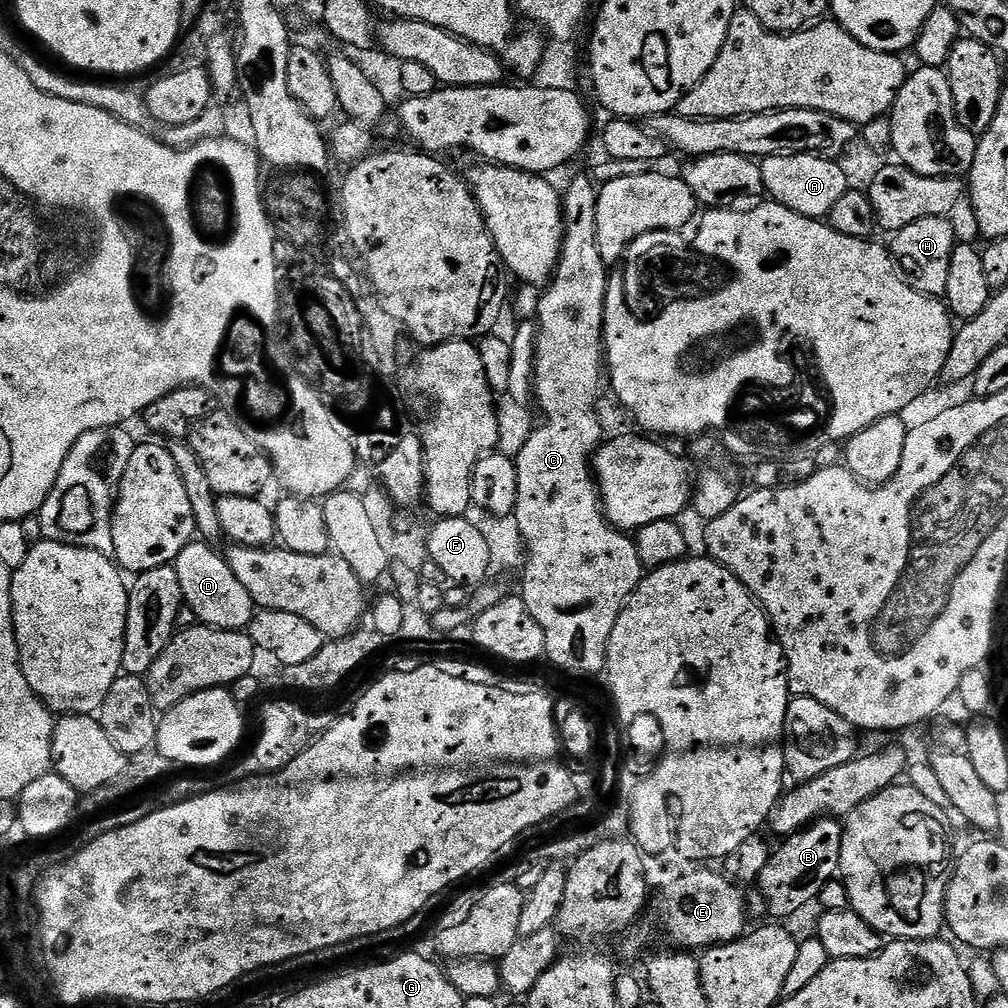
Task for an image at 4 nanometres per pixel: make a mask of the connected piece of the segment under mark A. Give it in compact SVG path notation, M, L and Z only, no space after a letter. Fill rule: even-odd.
M807 152L766 156L759 161L765 193L775 203L786 206L811 220L824 220L834 210L834 205L842 194L850 191L846 175L835 159L813 156Z

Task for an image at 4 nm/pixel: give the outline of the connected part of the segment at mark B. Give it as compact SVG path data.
M821 818L793 832L781 843L784 844L781 848L777 847L773 851L758 881L760 896L772 915L769 917L792 916L819 897L820 887L834 879L840 871L843 833L844 826L839 819Z

